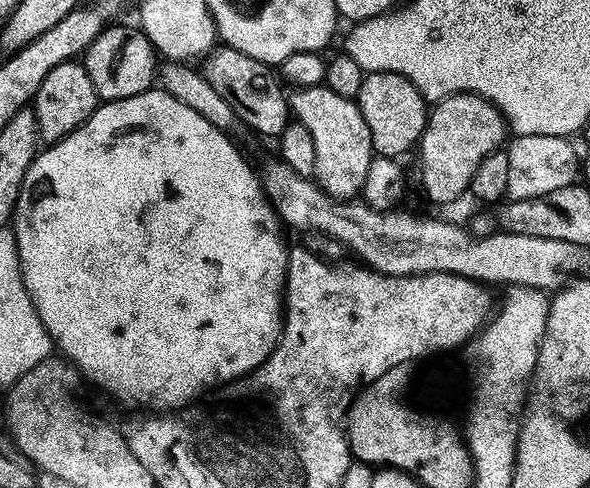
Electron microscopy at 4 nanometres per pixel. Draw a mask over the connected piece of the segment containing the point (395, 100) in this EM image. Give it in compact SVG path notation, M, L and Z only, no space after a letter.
M391 71L363 74L356 102L368 125L368 133L372 133L372 145L379 156L398 159L419 146L426 128L428 100L416 85L412 85L412 81L408 81L408 77Z

